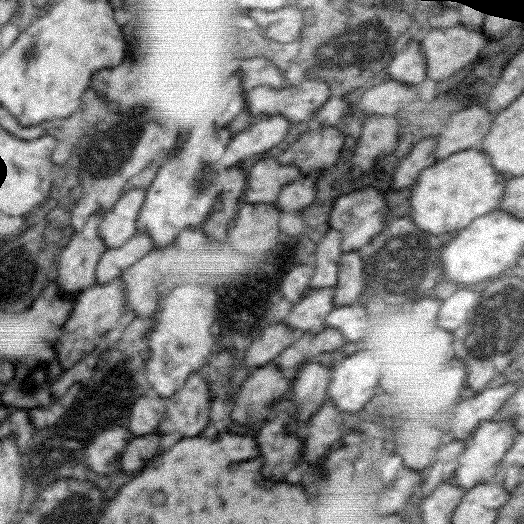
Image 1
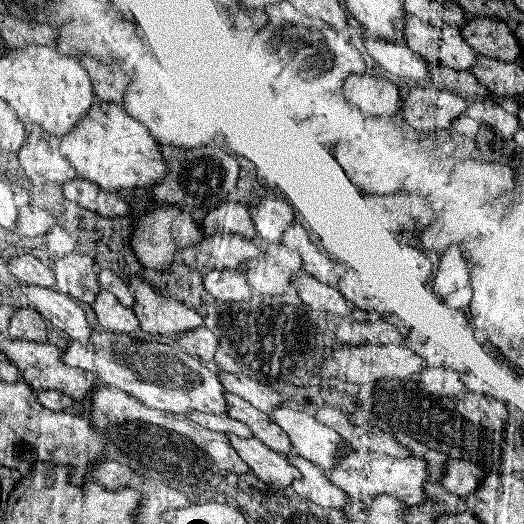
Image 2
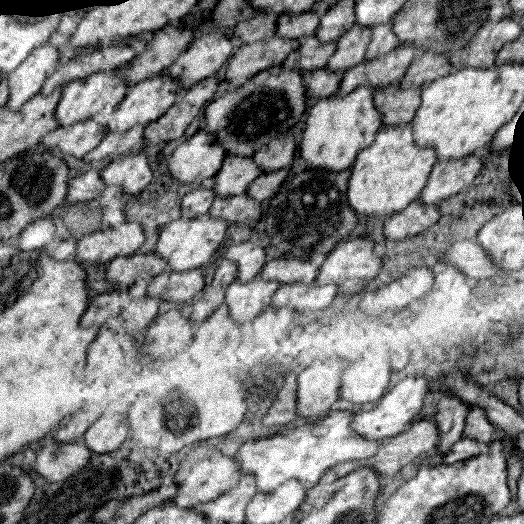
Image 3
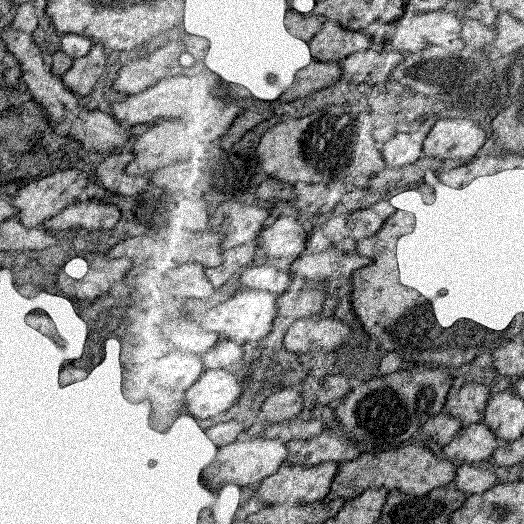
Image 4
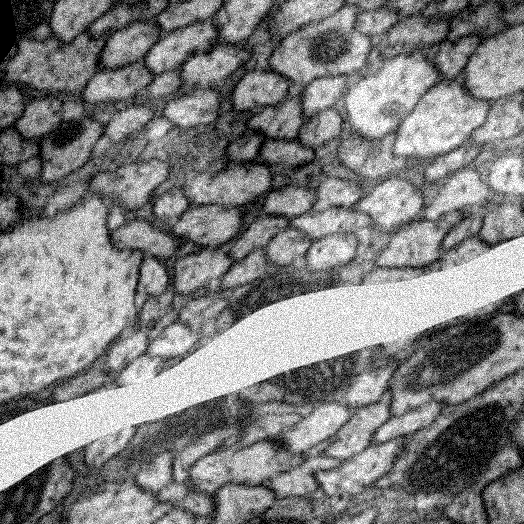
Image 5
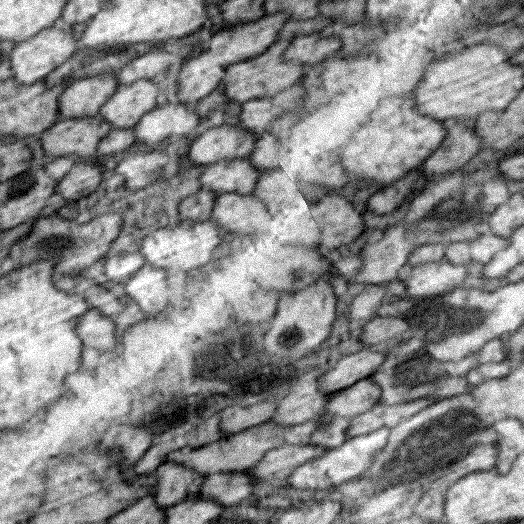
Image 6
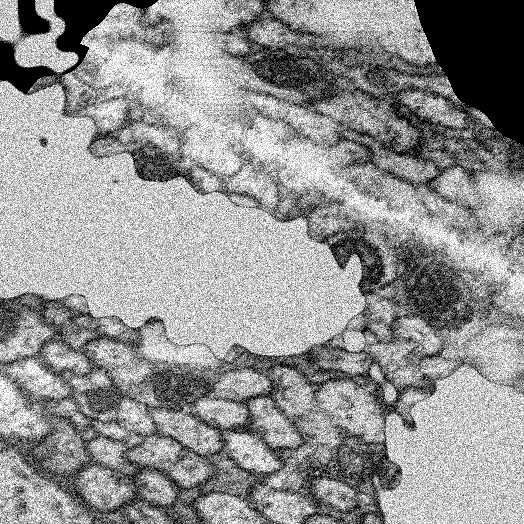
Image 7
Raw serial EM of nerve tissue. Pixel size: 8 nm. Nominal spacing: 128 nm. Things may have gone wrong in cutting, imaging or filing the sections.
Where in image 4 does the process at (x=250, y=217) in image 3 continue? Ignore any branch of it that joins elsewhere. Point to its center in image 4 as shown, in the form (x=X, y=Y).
(x=184, y=335)

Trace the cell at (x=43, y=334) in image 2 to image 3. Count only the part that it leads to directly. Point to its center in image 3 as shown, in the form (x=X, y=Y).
(x=478, y=429)

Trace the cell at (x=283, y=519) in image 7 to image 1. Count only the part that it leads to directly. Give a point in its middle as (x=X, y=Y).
(x=469, y=412)

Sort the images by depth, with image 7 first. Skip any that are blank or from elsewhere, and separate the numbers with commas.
7, 6, 5, 2, 1, 3, 4

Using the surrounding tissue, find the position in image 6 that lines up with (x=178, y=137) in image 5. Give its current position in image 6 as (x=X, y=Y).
(x=146, y=182)

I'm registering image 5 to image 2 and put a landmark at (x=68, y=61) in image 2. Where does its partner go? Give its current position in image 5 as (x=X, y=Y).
(x=504, y=27)

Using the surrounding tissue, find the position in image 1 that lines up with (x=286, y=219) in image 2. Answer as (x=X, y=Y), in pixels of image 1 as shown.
(x=331, y=345)

